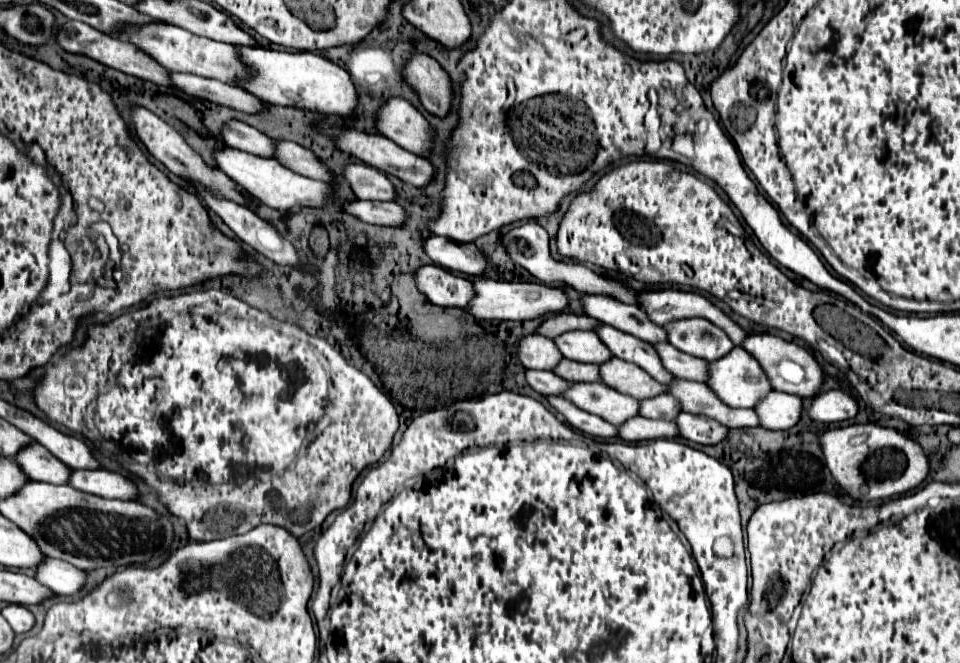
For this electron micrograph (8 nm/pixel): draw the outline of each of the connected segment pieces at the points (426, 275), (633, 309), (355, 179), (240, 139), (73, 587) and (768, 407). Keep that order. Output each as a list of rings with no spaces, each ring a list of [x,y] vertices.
[[[436,264],[422,266],[416,272],[416,280],[420,292],[424,292],[426,298],[438,306],[464,308],[476,296],[474,286],[468,278],[454,276],[450,270],[444,270]]]
[[[584,294],[582,302],[584,302],[588,316],[592,316],[616,330],[632,334],[650,344],[668,342],[668,334],[666,334],[664,326],[654,324],[642,306],[628,306],[614,298],[594,296],[594,294]]]
[[[348,164],[344,178],[360,200],[396,200],[398,192],[388,176],[366,164]]]
[[[230,120],[224,130],[222,138],[230,148],[238,148],[242,152],[262,156],[262,158],[274,158],[276,154],[276,140],[268,138],[260,130],[240,122],[240,120]]]
[[[46,558],[38,568],[36,568],[38,580],[52,588],[54,594],[58,596],[74,596],[78,594],[84,584],[86,584],[86,570],[74,568],[72,564],[56,558]]]
[[[770,392],[754,408],[760,416],[760,426],[768,430],[788,430],[800,422],[802,398],[784,392]]]

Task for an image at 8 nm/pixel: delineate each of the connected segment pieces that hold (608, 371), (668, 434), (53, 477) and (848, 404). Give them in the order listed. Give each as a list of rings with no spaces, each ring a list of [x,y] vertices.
[[[612,358],[612,360],[608,360],[608,364],[600,366],[600,376],[602,376],[604,384],[612,386],[614,390],[618,390],[622,394],[634,396],[636,400],[654,398],[654,396],[668,392],[666,384],[656,382],[642,368],[638,368],[636,364],[624,362],[620,358]]]
[[[636,416],[620,426],[620,438],[628,442],[646,442],[656,438],[678,438],[680,430],[668,420],[650,420]]]
[[[32,444],[32,448],[24,448],[20,456],[14,458],[24,472],[32,480],[50,482],[50,484],[68,484],[72,468],[68,468],[64,462],[60,462],[56,456],[52,456],[44,446]]]
[[[830,390],[812,400],[808,414],[812,420],[820,422],[842,422],[858,414],[858,402],[840,390]]]

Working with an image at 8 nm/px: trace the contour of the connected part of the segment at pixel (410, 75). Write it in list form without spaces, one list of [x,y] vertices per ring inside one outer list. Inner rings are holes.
[[[416,54],[404,64],[406,82],[418,92],[422,106],[438,116],[448,116],[454,100],[452,80],[446,70],[430,56]]]

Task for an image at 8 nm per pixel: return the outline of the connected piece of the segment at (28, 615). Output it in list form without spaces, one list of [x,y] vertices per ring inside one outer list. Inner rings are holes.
[[[8,604],[4,610],[2,610],[2,616],[8,620],[8,624],[12,626],[12,630],[16,634],[26,634],[34,628],[34,614],[26,608],[26,606],[20,606],[20,604]]]

